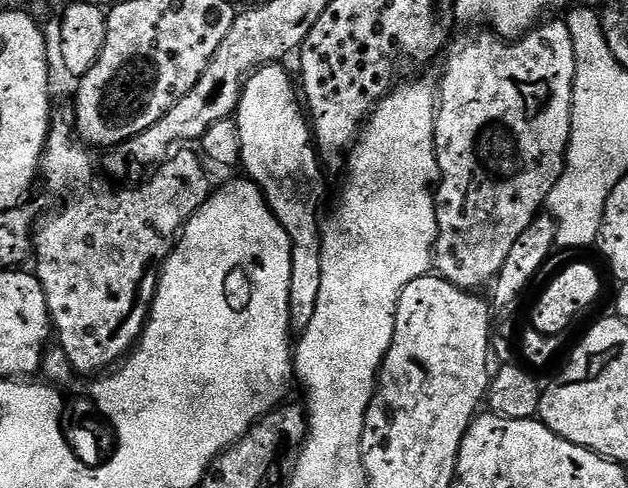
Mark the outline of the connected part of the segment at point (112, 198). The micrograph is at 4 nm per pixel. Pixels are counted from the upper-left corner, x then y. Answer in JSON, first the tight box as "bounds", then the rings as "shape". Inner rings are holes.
{"bounds":[32,119,212,373],"shape":[[[58,119],[51,123],[50,136],[42,151],[40,176],[43,181],[46,179],[52,191],[66,199],[67,208],[59,216],[50,216],[37,225],[32,252],[36,260],[38,256],[36,275],[48,302],[57,347],[68,354],[68,362],[72,362],[75,373],[90,372],[93,368],[109,369],[138,343],[150,315],[160,269],[174,251],[186,221],[198,213],[212,191],[203,157],[197,151],[186,151],[190,150],[175,151],[159,163],[153,169],[154,177],[144,181],[139,188],[122,188],[114,192],[112,185],[102,181],[103,173],[100,168],[98,173],[94,165],[95,153],[72,135],[71,125]]]}

